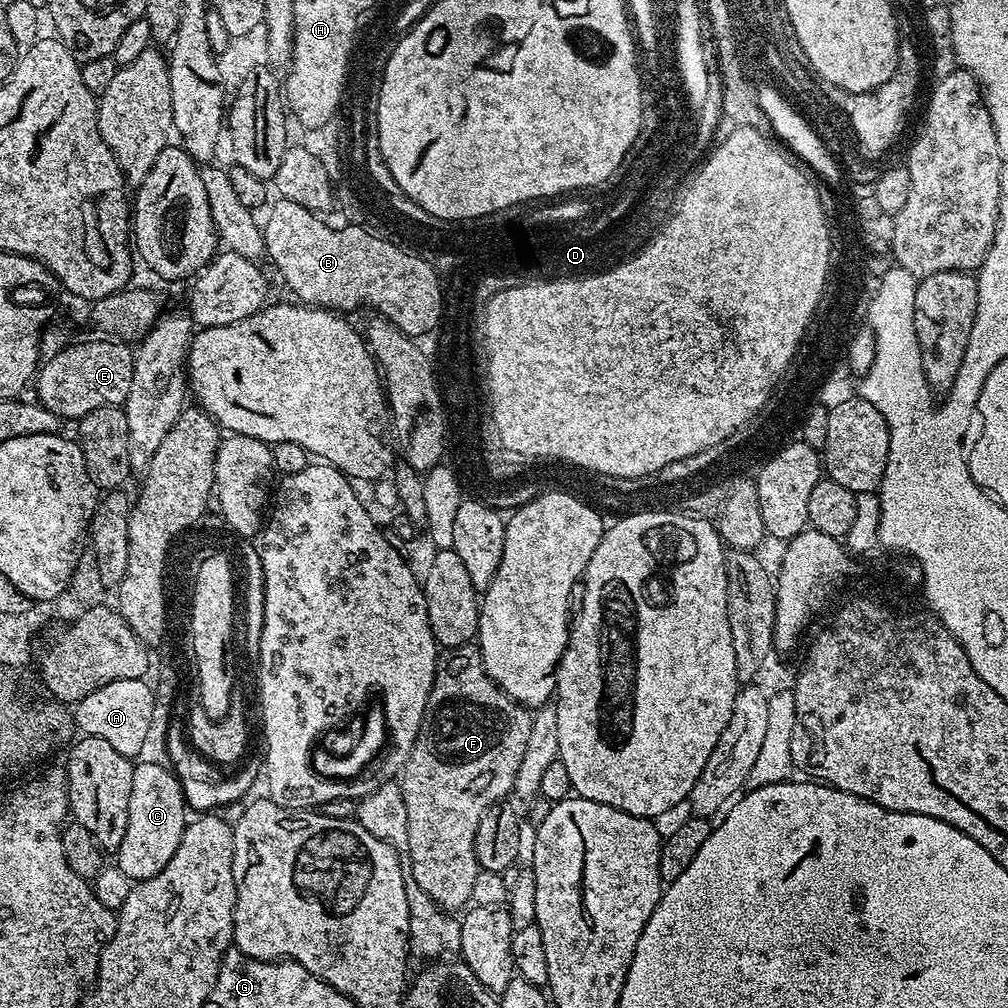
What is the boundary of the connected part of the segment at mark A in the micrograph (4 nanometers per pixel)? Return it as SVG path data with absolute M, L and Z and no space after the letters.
M115 680L78 701L74 708L74 724L83 735L102 738L102 742L110 742L118 754L136 758L142 750L155 704L155 695L148 681Z

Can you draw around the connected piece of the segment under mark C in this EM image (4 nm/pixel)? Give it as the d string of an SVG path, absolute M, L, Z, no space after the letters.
M137 763L132 769L132 781L130 782L130 814L126 822L126 838L122 838L119 848L115 849L115 867L126 874L134 882L154 878L162 870L166 870L166 862L174 858L174 850L178 850L178 842L182 842L182 834L186 823L186 803L183 788L179 779L170 767L154 765L153 763Z

